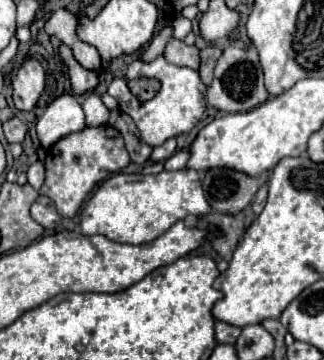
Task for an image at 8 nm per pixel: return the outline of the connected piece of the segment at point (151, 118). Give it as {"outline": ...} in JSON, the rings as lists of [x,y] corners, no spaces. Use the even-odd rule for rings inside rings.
{"outline":[[[157,58],[155,70],[157,70],[157,80],[161,82],[163,88],[155,98],[141,104],[129,92],[125,78],[113,78],[113,82],[109,84],[109,94],[119,102],[119,108],[133,118],[133,122],[137,124],[141,132],[143,142],[149,146],[161,146],[167,138],[193,130],[193,126],[201,120],[205,112],[205,98],[201,92],[201,80],[199,80],[197,70],[171,66],[169,62],[163,62],[163,58]]]}

